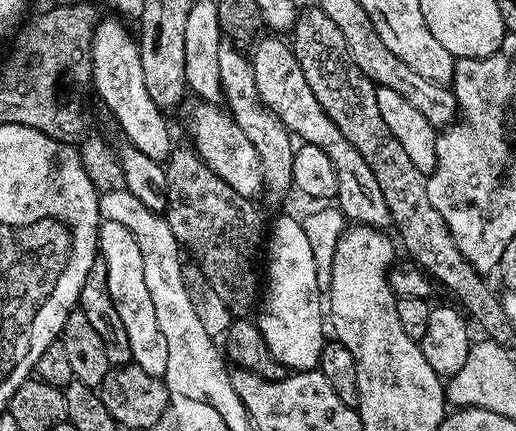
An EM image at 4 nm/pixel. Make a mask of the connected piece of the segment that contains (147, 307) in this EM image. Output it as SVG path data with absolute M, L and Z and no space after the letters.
M101 221L98 254L106 260L110 296L114 300L114 308L118 308L122 325L126 327L132 362L138 368L142 368L142 372L150 372L150 376L163 378L166 372L166 336L158 332L154 304L150 301L150 292L146 289L142 252L138 252L138 240L134 240L130 228L124 228L122 224Z

